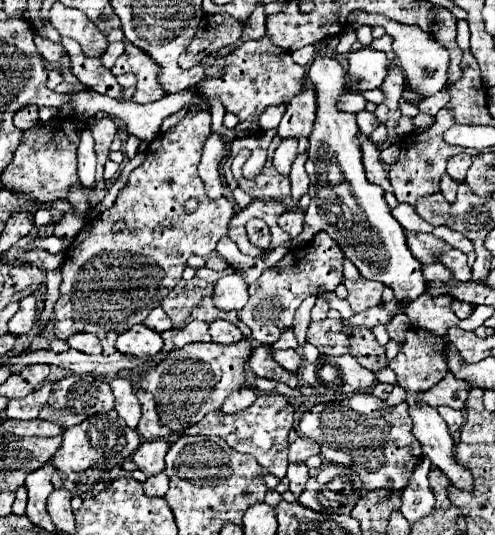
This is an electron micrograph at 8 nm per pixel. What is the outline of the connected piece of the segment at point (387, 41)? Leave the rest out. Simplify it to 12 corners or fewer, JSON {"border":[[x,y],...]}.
{"border":[[385,34],[379,40],[373,40],[369,48],[383,50],[389,58],[389,64],[395,56],[391,44],[393,38]]}

